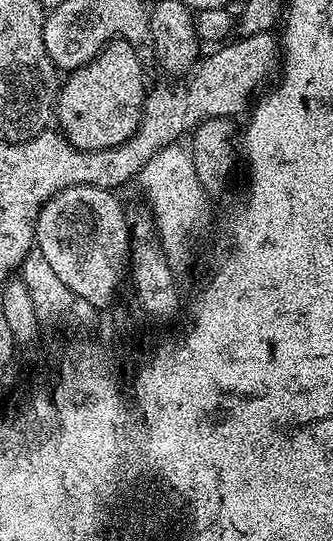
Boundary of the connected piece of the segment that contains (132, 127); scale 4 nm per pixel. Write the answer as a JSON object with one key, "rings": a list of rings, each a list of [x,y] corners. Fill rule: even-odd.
{"rings":[[[114,38],[94,60],[64,77],[55,105],[55,124],[58,129],[66,133],[89,132],[93,148],[114,148],[135,134],[145,105],[147,83],[141,60],[133,47],[124,38]]]}

